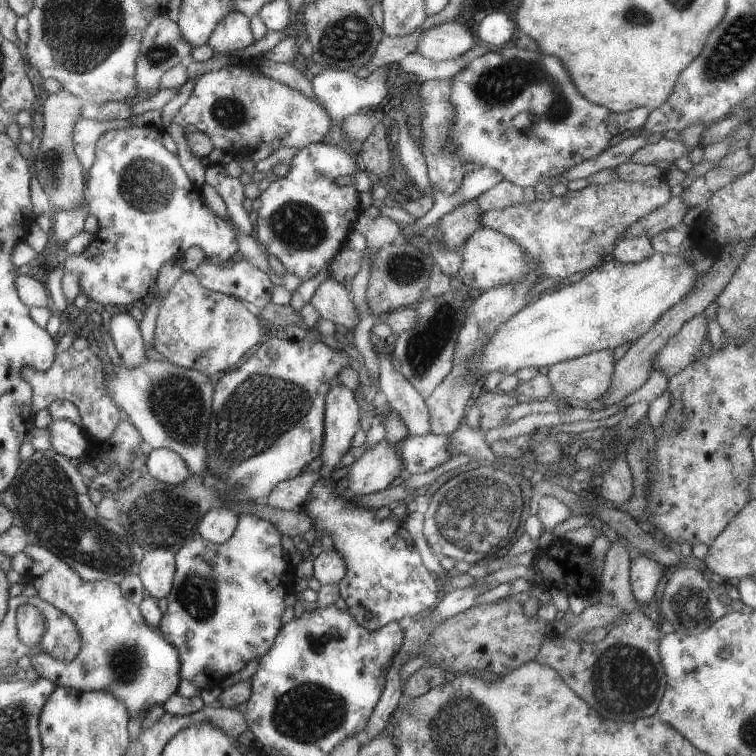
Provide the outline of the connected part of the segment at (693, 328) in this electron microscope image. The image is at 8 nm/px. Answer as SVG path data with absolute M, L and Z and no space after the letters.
M703 313L687 320L653 356L651 370L661 370L669 378L690 364L699 355L701 342L709 333L707 325Z

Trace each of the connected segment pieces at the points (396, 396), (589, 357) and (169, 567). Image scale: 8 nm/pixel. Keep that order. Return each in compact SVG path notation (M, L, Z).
M388 349L375 350L379 361L377 384L389 406L401 417L408 435L421 435L429 431L429 416L424 398L403 377L395 371L389 360Z
M603 348L602 350L595 350L590 354L579 356L579 358L551 364L543 373L549 380L551 388L553 388L552 398L559 402L564 402L567 398L575 398L575 400L586 402L592 407L598 403L603 392L609 388L614 362L613 352L609 348Z
M167 548L146 551L139 562L137 572L144 590L153 599L164 598L171 591L174 553Z

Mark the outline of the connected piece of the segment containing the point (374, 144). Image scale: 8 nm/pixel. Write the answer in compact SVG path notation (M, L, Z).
M381 123L374 126L371 134L361 142L356 160L367 174L390 176L387 130Z

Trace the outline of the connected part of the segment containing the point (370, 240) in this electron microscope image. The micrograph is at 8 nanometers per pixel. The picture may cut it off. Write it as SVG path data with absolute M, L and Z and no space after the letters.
M363 211L353 222L352 230L363 234L367 246L376 249L400 240L401 235L399 226L391 218L381 215L371 218L367 217Z

